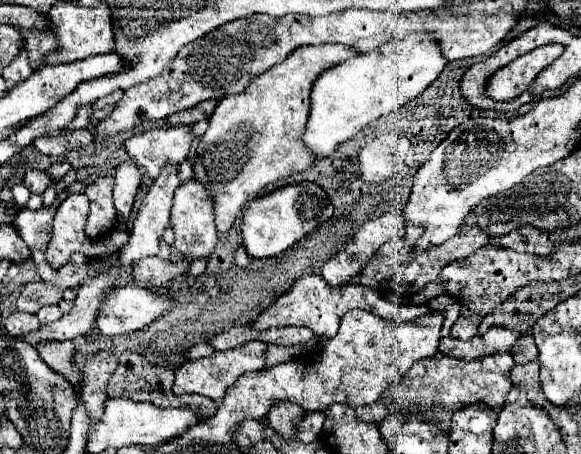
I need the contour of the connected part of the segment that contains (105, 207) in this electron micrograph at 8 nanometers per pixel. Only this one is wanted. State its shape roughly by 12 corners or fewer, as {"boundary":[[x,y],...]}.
{"boundary":[[114,176],[82,186],[90,200],[88,238],[100,238],[118,224]]}

